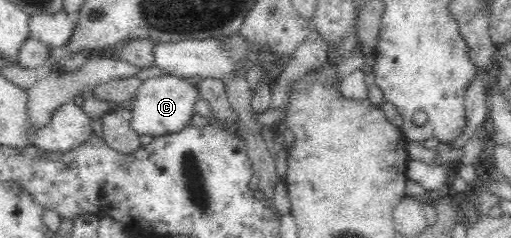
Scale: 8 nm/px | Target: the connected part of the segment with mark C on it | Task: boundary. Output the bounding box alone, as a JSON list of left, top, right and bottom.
[131,74,200,137]

